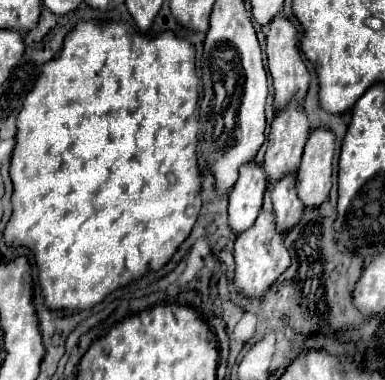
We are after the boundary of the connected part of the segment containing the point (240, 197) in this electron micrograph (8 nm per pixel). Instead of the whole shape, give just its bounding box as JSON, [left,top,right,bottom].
[228,163,266,235]

